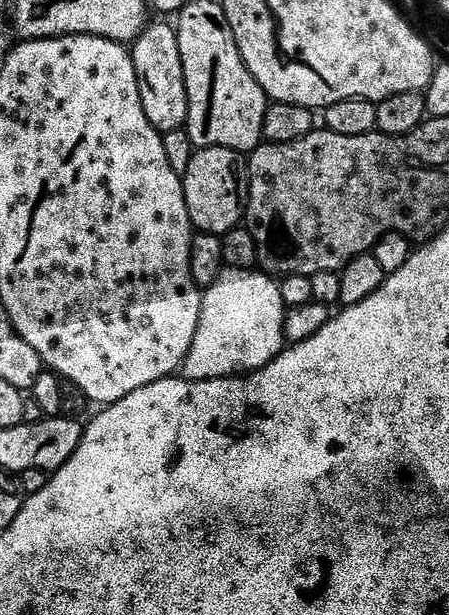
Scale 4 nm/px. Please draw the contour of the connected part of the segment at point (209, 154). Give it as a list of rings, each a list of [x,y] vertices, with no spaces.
[[[201,148],[192,151],[187,169],[182,169],[183,193],[189,218],[196,229],[221,238],[229,230],[240,227],[245,216],[248,173],[242,155],[228,148]]]

